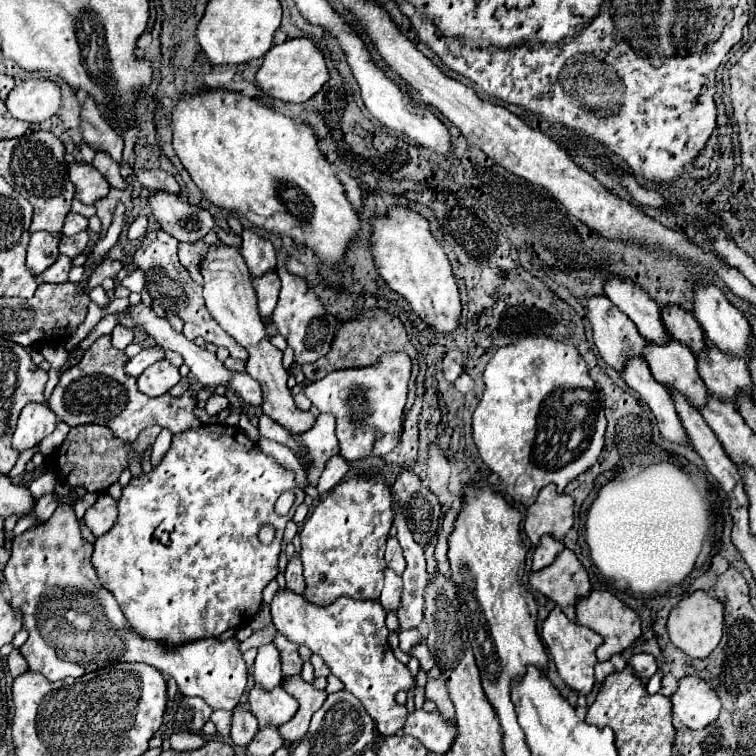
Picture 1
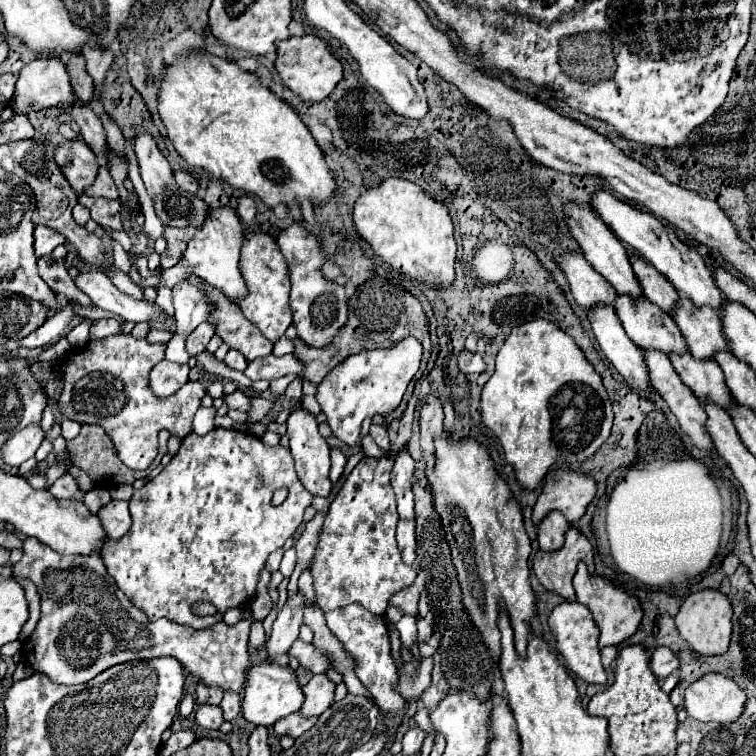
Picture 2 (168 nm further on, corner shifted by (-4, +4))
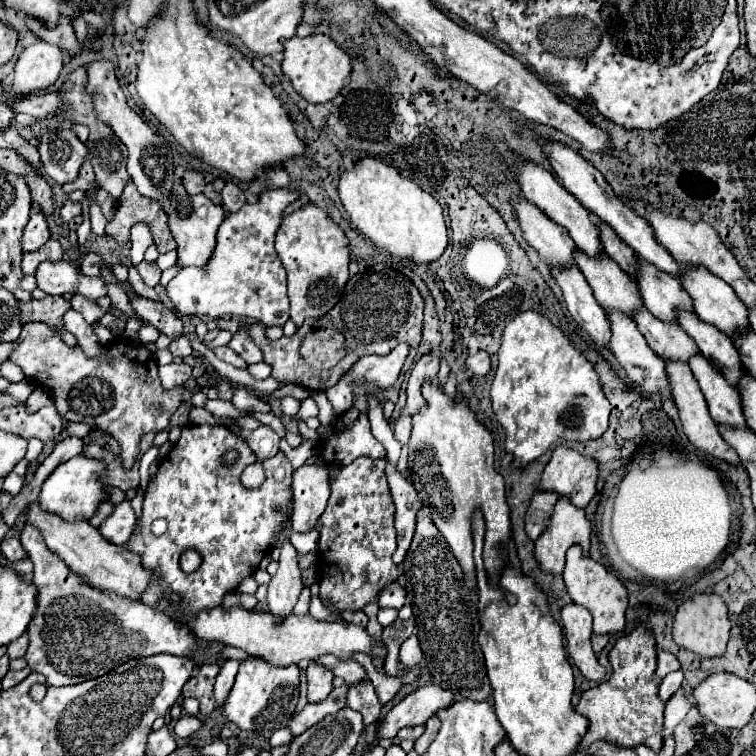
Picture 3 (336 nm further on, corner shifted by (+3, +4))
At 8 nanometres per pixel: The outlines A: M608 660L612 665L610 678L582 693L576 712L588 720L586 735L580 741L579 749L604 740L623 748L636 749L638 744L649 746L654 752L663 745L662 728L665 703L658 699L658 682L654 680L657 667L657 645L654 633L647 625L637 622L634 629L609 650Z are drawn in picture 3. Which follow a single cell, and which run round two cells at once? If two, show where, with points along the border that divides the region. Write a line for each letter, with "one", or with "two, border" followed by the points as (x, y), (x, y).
A: one

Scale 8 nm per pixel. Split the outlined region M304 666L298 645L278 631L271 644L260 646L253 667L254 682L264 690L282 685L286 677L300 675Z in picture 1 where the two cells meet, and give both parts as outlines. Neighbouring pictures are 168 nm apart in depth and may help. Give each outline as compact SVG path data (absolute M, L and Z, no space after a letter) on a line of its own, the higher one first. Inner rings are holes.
M278 631L272 643L277 646L280 652L283 677L300 675L304 666L304 660L299 655L298 645L290 642Z
M273 643L260 646L253 667L254 682L264 690L272 690L282 685L285 677L282 673L281 657Z

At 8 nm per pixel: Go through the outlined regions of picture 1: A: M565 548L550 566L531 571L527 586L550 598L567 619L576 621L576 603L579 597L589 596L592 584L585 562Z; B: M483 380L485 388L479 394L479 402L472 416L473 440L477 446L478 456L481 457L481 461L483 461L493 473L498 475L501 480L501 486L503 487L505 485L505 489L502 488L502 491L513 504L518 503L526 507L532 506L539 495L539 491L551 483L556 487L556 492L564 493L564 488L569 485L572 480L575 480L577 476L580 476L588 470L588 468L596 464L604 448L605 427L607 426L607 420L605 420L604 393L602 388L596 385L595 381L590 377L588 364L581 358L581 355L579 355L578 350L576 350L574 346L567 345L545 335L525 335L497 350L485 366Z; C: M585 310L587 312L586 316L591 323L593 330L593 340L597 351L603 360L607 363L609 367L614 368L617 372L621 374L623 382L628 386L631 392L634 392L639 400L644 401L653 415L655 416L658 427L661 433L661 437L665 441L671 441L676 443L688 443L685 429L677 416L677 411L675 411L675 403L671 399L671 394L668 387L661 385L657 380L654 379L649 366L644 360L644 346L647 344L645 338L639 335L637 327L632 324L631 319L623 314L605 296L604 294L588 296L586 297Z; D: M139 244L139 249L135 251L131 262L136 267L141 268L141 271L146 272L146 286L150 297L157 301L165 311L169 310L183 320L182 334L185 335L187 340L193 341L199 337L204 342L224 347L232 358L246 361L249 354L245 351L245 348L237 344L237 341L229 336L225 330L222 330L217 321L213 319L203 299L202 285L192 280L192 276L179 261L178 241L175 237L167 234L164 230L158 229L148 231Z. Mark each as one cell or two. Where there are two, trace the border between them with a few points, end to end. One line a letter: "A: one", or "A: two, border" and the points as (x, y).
A: one
B: one
C: two, border (643, 357), (629, 356), (624, 361), (622, 370), (619, 372)
D: one

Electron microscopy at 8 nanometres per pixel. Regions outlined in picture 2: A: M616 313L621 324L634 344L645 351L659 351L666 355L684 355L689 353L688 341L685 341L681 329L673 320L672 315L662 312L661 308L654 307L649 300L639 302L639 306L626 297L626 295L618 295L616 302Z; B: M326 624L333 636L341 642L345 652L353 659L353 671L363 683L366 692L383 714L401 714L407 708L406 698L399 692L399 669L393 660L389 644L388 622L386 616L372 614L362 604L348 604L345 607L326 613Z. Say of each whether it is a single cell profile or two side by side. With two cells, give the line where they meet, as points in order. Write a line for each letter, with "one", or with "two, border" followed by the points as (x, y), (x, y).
A: one
B: one

